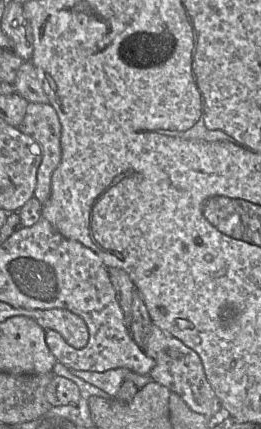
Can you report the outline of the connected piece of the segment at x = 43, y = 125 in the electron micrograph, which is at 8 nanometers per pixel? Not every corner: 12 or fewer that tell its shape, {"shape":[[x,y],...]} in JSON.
{"shape":[[29,102],[18,128],[41,147],[34,197],[50,198],[61,124],[49,103]]}

